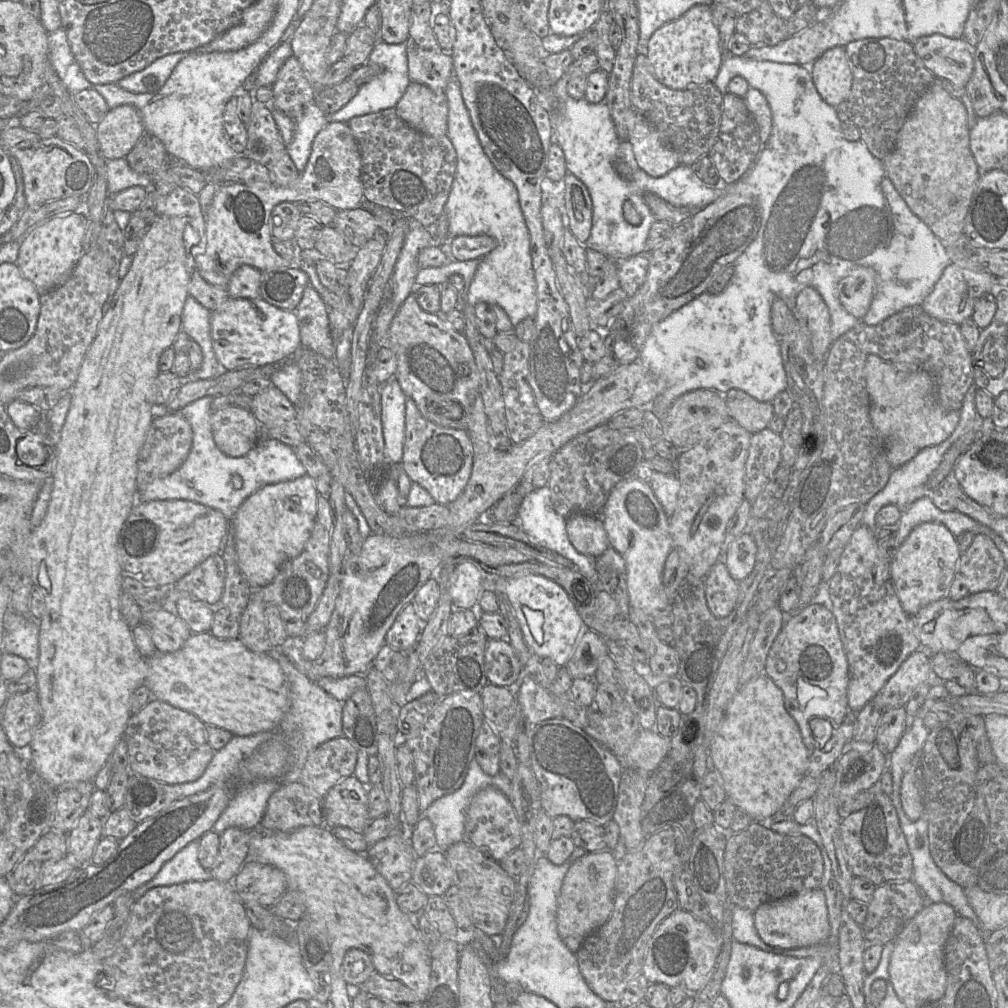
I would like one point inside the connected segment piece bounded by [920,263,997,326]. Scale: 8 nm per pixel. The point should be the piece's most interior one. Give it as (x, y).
(952, 299)

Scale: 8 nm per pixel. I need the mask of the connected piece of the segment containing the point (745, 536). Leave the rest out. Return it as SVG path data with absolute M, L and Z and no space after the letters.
M744 532L729 546L726 555L720 558L729 574L737 582L745 579L753 570L757 547L749 532Z

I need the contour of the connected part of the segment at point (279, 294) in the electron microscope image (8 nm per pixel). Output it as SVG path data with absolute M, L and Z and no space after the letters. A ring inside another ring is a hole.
M279 268L262 272L260 295L261 298L280 309L295 311L303 296L304 289L310 284L306 272L300 268Z

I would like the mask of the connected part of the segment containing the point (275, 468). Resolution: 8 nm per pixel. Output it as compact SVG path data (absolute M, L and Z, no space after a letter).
M215 396L201 397L178 410L192 427L193 441L190 452L184 463L177 470L167 476L155 479L145 489L137 492L137 501L149 502L180 499L193 501L219 510L228 520L231 520L242 503L262 486L293 480L307 474L294 449L277 439L267 438L261 441L258 439L258 443L246 455L241 457L230 457L224 454L215 444L212 433L211 416L213 411L211 403L213 397Z

